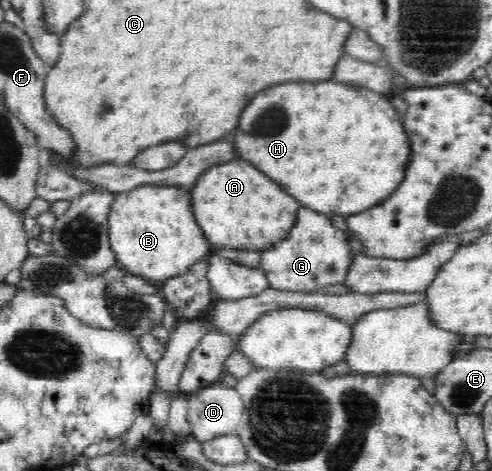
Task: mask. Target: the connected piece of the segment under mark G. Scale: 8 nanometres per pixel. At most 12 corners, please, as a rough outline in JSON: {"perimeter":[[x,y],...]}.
{"perimeter":[[302,207],[290,237],[262,252],[276,290],[343,280],[348,232]]}

